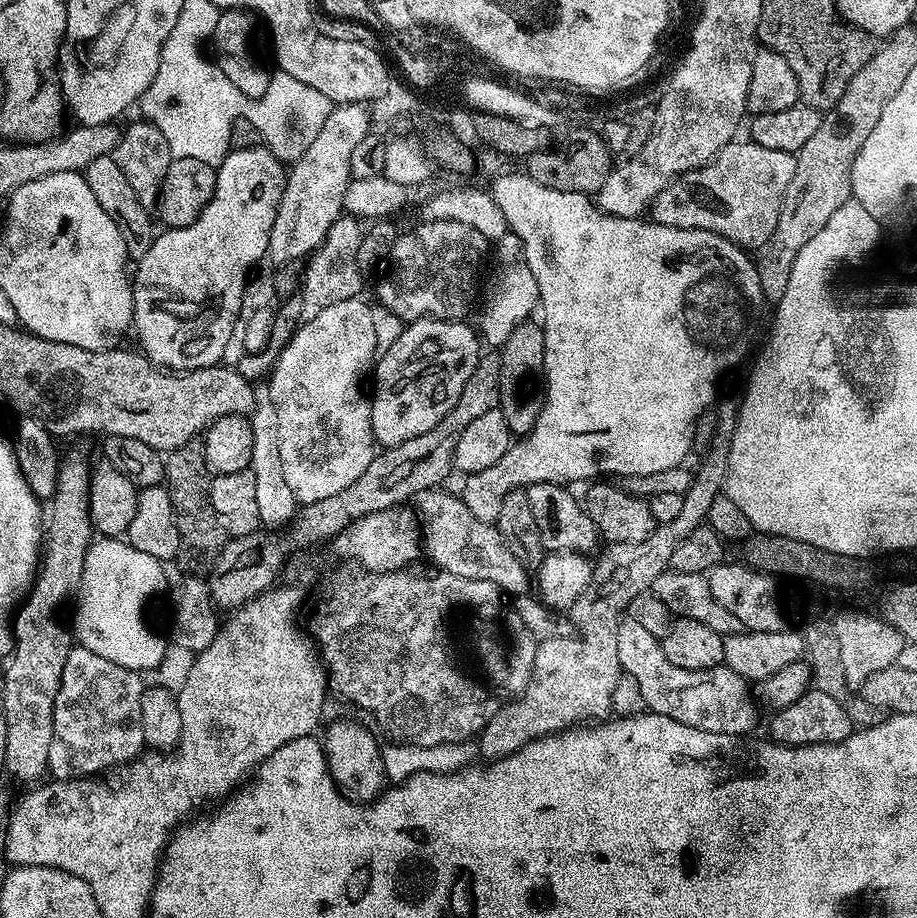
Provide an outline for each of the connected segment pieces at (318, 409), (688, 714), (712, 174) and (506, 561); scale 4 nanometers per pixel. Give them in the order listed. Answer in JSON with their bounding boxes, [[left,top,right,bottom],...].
[[266,298,378,505],[618,618,758,736],[651,143,796,250],[414,491,530,593]]

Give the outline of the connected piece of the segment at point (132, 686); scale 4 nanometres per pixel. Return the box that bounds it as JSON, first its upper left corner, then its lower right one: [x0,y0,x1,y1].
[47,647,145,780]

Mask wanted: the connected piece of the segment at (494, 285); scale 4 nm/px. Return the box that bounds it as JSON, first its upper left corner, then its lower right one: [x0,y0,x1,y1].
[478,234,540,350]

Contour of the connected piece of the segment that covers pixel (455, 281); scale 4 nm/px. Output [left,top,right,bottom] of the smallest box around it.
[376,220,490,322]

